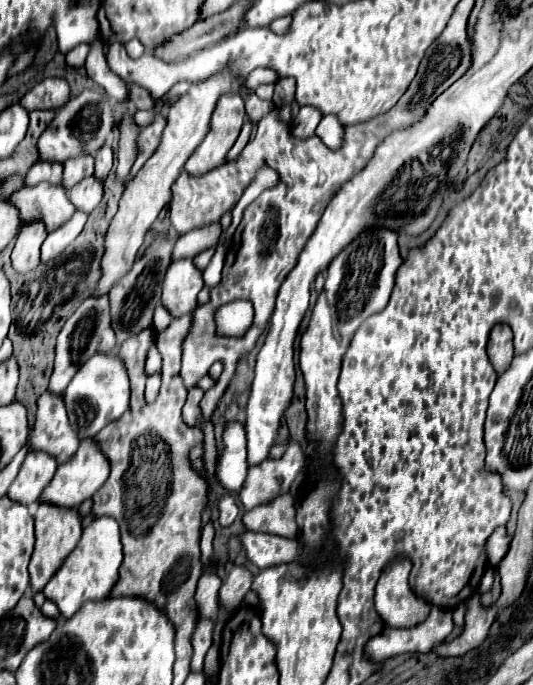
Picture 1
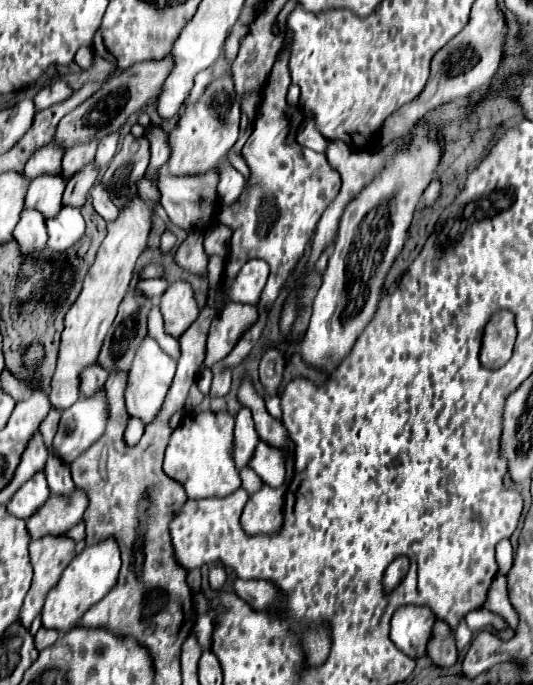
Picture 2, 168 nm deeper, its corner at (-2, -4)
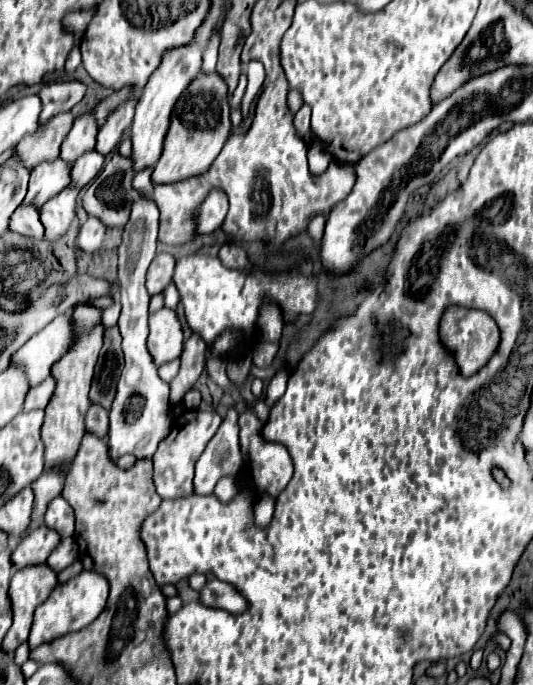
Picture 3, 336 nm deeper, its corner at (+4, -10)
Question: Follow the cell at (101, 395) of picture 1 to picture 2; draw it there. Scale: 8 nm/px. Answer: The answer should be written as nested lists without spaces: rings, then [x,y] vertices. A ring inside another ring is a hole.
[[[102,387],[94,395],[80,397],[72,407],[62,411],[60,427],[52,445],[56,445],[56,449],[68,457],[68,463],[72,463],[84,449],[104,435],[108,417],[108,399],[106,389]]]

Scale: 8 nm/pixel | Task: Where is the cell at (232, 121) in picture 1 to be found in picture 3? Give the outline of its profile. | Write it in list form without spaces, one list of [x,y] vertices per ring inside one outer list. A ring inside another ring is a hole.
[[[200,73],[186,87],[170,115],[170,127],[164,139],[162,155],[152,171],[152,183],[176,183],[192,175],[202,175],[218,157],[230,135],[228,87],[218,73]]]

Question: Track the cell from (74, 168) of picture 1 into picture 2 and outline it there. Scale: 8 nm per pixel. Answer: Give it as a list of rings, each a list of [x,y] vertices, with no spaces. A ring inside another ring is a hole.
[[[96,141],[88,143],[88,145],[76,145],[76,149],[66,149],[64,159],[62,159],[62,175],[64,175],[64,179],[68,181],[70,177],[74,177],[74,173],[78,173],[88,163],[92,163],[94,153],[96,153]]]

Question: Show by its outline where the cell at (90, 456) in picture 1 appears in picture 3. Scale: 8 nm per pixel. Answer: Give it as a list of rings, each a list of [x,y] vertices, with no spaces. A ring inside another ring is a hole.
[[[38,527],[34,531],[28,531],[18,547],[12,553],[12,565],[16,569],[24,569],[28,565],[40,565],[46,563],[48,555],[56,549],[56,545],[60,543],[58,535],[54,535],[54,531],[46,531],[46,527]]]

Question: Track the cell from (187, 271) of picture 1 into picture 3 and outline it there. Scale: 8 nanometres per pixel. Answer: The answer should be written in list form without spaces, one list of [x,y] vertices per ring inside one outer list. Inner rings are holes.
[[[168,307],[148,317],[148,351],[156,367],[174,361],[182,353],[182,325],[178,315]]]

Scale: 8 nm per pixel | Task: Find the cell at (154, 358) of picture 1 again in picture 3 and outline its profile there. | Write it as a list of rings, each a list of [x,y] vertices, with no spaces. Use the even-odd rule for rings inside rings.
[[[152,199],[134,201],[130,221],[124,227],[122,243],[118,247],[118,283],[122,313],[118,327],[122,333],[124,349],[124,369],[118,381],[118,393],[110,409],[110,433],[108,433],[108,453],[112,461],[122,455],[134,455],[136,459],[150,459],[158,449],[158,443],[170,429],[168,419],[168,383],[158,377],[158,369],[146,351],[148,335],[148,303],[150,295],[144,287],[146,269],[156,257],[156,235],[158,235],[158,207]]]

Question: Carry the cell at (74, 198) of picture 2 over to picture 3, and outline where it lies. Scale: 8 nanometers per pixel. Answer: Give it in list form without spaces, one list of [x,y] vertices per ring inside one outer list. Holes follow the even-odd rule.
[[[88,151],[84,153],[78,163],[74,163],[74,171],[72,171],[72,183],[74,187],[82,189],[84,185],[88,185],[102,169],[104,165],[104,155],[98,151]]]

